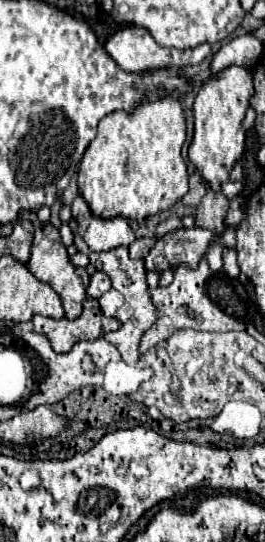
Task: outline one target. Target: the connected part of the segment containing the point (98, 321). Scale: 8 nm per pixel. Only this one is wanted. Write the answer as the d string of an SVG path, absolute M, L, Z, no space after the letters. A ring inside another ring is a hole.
M87 298L83 302L83 312L75 320L67 318L55 320L47 316L35 316L31 322L33 322L33 332L47 336L53 350L59 354L69 352L81 340L95 340L103 336L107 330L111 332L119 328L119 322L111 318L107 320L101 314L99 302L95 298Z

